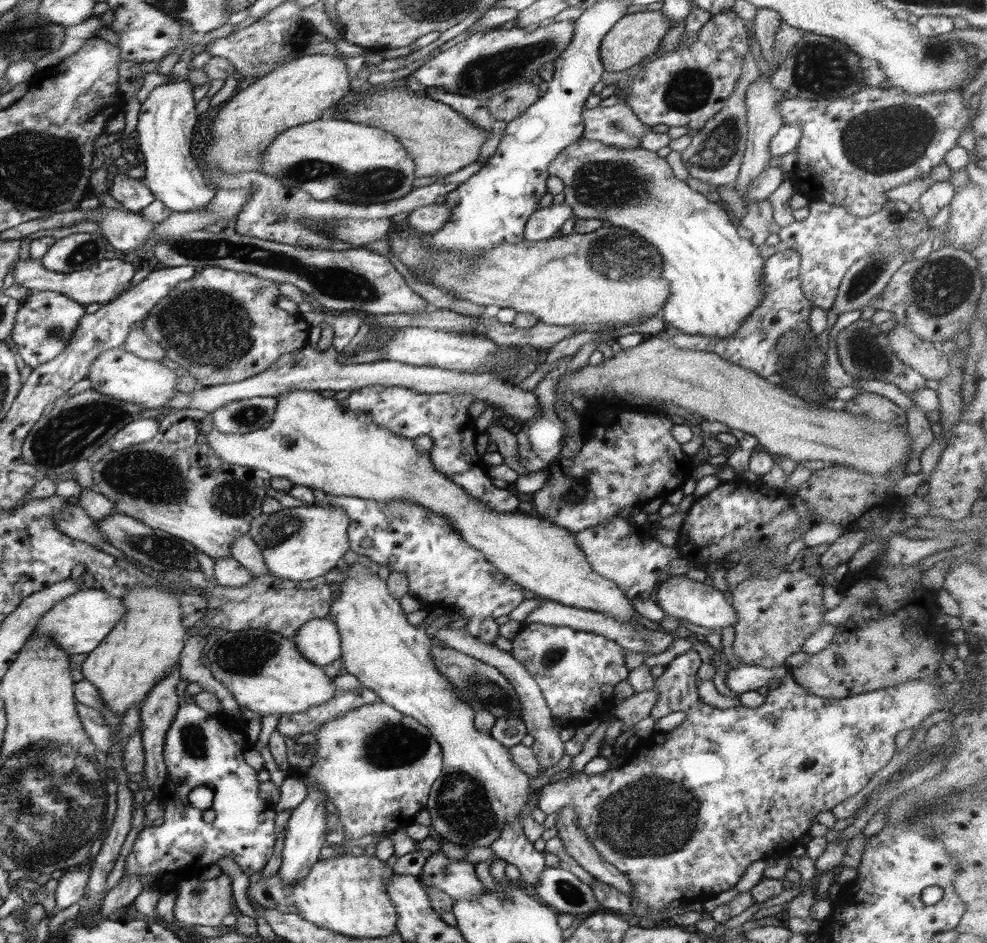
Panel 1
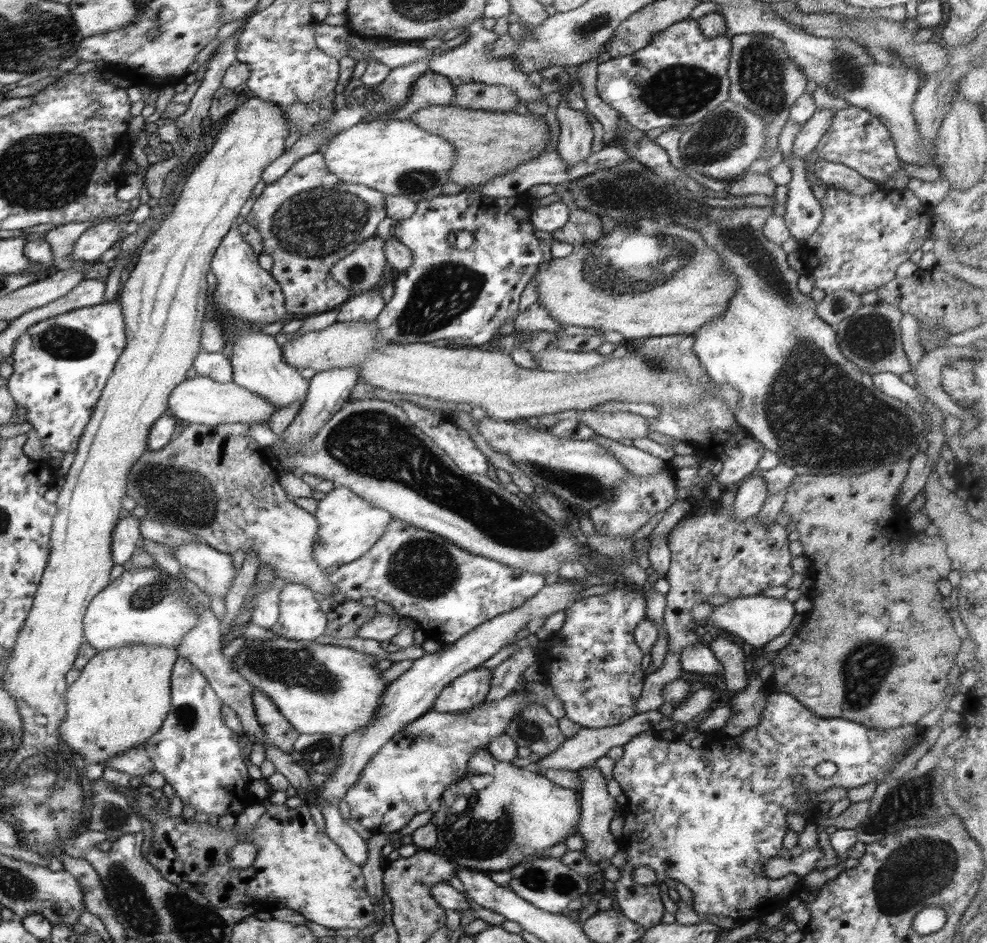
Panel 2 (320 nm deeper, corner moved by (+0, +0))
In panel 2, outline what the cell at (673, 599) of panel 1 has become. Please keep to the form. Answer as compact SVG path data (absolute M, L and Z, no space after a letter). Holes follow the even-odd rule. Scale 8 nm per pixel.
M765 595L732 598L724 605L715 606L716 609L704 620L702 625L707 624L707 621L710 620L710 624L714 628L730 632L730 634L742 638L750 646L763 648L770 640L782 636L782 632L790 626L792 618L797 614L794 603L785 597L775 598Z

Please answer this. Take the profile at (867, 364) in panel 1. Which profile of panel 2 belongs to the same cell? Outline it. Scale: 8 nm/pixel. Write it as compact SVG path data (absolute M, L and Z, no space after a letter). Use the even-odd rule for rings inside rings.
M877 301L860 308L834 326L840 350L844 356L870 374L893 372L900 376L910 370L908 357L902 349L901 328L899 325L903 312L893 304Z

